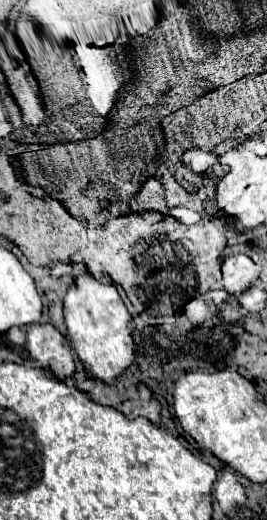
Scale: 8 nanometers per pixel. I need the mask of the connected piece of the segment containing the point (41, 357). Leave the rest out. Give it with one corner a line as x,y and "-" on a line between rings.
31,324
25,328
29,358
41,368
51,372
55,378
65,380
73,376
75,362
69,340
51,324

